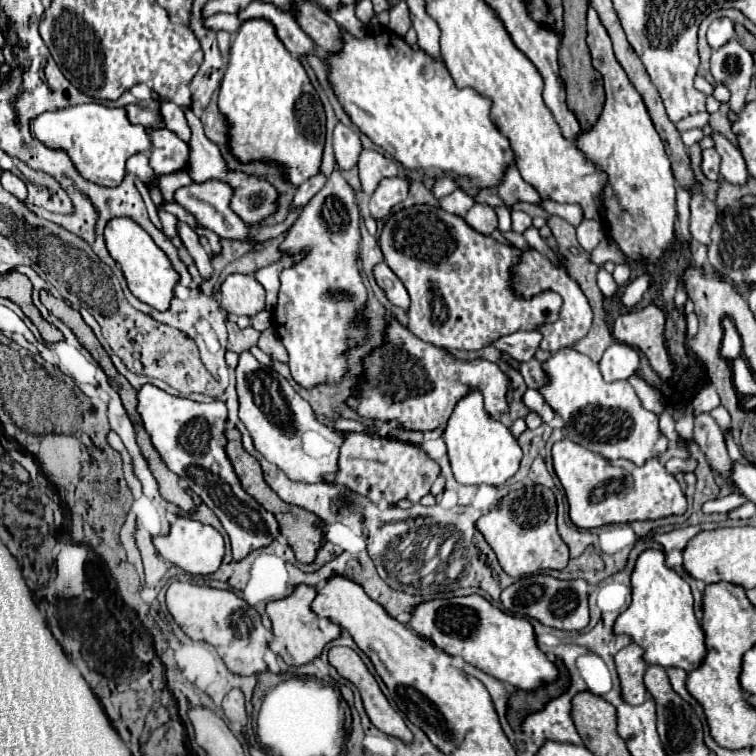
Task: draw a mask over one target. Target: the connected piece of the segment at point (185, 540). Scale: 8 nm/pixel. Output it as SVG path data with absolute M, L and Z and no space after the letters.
M179 516L171 524L171 532L167 536L155 538L153 544L167 562L185 570L187 574L201 574L201 576L217 572L217 568L221 566L223 554L225 554L223 536L215 528L205 526L205 524L201 524L197 520L191 520L191 518L185 518L185 516Z

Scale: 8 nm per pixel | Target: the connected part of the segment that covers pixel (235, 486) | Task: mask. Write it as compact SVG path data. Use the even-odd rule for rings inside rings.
M145 384L139 394L139 414L143 418L145 430L151 436L153 446L161 454L163 462L187 482L187 486L215 512L221 520L225 532L229 534L233 560L247 558L253 550L269 546L279 534L279 522L271 512L267 512L259 502L255 502L243 488L233 470L233 464L225 452L225 422L227 408L221 400L209 404L193 402L189 398L171 396L165 390Z

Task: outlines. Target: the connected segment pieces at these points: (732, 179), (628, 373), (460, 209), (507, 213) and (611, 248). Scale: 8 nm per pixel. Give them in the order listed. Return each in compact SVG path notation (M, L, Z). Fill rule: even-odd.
M717 134L713 136L715 140L715 150L721 154L721 178L725 178L729 184L737 184L737 186L743 186L747 184L747 166L745 166L745 160L739 152L737 146L733 146L725 136Z
M615 342L605 350L599 368L607 382L629 380L639 368L639 352L627 344Z
M455 190L451 192L449 196L443 196L439 200L439 206L451 214L457 214L457 216L465 216L469 212L469 208L475 204L473 198L467 198L467 194L463 194L463 190Z
M495 208L499 218L499 230L509 232L511 230L511 210L509 208Z
M605 238L589 256L589 260L597 266L603 266L607 260L615 262L615 264L621 264L625 262L625 254L619 250L619 246L615 246L615 242L611 242L609 238Z

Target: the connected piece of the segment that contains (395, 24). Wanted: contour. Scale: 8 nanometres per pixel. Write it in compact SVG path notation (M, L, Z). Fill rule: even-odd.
M399 2L391 10L391 20L389 20L389 30L397 36L405 36L405 32L411 28L411 18L409 18L409 6L407 2Z

